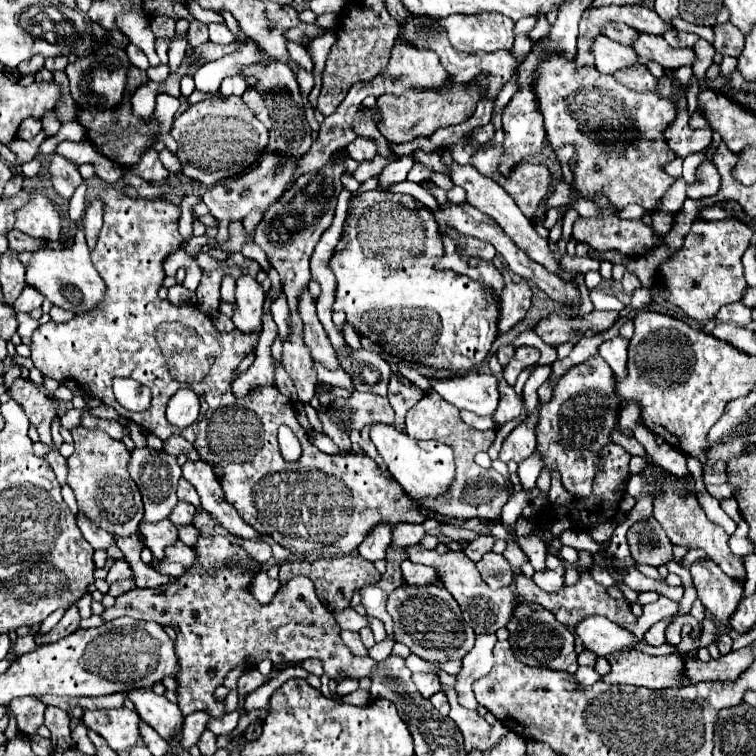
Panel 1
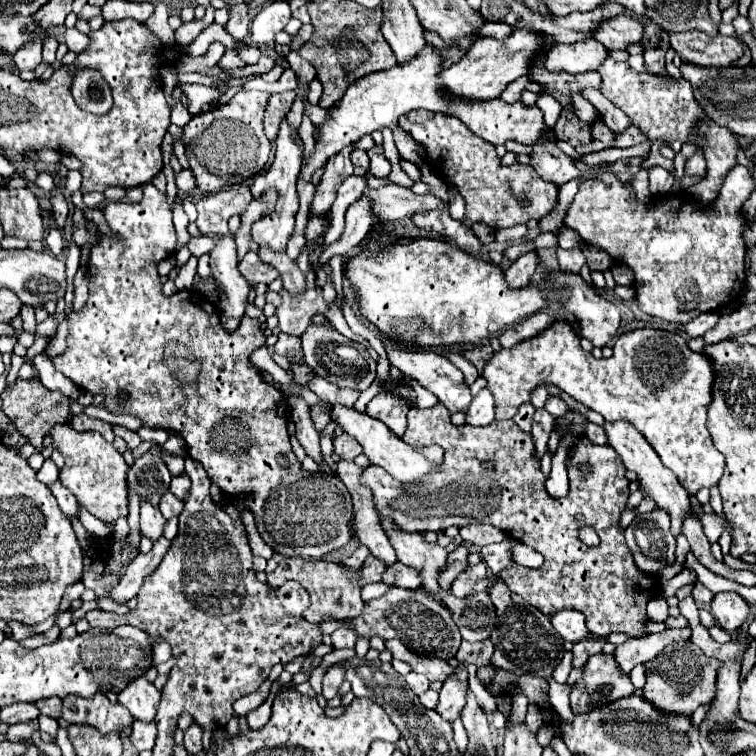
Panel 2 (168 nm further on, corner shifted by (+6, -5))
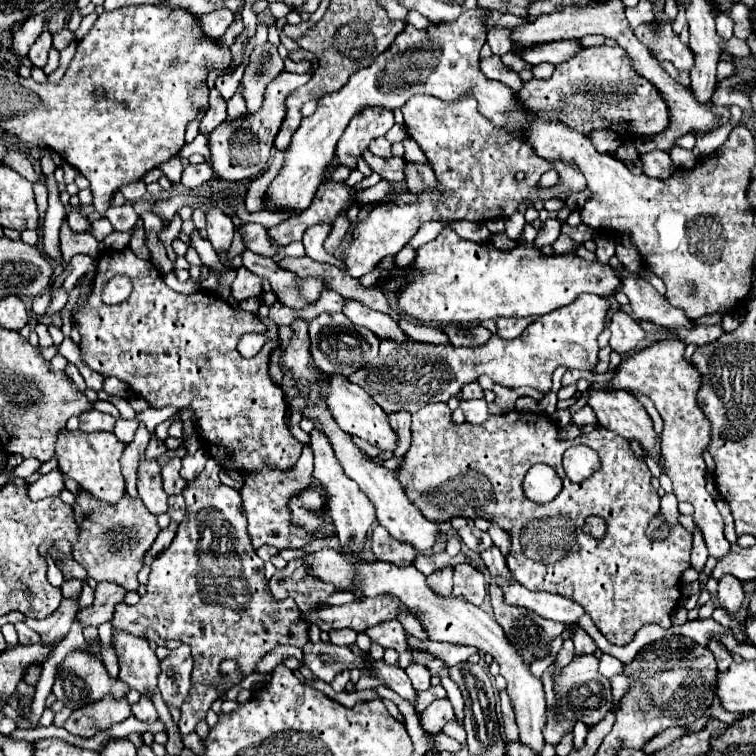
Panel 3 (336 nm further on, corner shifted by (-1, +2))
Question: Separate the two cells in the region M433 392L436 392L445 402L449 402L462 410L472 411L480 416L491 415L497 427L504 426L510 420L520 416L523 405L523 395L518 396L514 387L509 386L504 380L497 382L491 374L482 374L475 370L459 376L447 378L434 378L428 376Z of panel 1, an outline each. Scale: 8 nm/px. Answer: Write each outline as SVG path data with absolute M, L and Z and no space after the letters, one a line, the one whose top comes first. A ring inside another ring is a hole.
M475 370L459 376L434 378L428 376L433 392L445 402L480 416L495 414L499 401L497 378Z
M504 380L497 382L499 390L499 401L495 414L491 414L492 420L497 427L504 426L510 420L514 420L520 416L523 405L523 395L518 396L514 392L514 387L509 386Z

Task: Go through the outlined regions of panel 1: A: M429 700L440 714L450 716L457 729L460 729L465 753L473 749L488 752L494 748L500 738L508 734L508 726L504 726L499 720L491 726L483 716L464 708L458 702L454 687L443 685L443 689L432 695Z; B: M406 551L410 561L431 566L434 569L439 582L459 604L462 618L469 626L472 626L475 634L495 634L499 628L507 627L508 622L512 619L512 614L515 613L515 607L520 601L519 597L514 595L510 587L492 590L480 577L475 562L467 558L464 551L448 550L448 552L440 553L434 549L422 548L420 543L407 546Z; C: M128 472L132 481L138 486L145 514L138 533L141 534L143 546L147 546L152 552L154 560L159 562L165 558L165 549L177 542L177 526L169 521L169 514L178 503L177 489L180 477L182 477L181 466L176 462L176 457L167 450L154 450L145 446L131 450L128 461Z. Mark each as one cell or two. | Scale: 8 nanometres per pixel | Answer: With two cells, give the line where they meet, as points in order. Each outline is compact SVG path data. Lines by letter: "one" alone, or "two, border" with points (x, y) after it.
A: two, border (443, 689), (450, 707), (447, 714)
B: one
C: two, border (143, 518), (145, 521), (157, 521), (168, 518)

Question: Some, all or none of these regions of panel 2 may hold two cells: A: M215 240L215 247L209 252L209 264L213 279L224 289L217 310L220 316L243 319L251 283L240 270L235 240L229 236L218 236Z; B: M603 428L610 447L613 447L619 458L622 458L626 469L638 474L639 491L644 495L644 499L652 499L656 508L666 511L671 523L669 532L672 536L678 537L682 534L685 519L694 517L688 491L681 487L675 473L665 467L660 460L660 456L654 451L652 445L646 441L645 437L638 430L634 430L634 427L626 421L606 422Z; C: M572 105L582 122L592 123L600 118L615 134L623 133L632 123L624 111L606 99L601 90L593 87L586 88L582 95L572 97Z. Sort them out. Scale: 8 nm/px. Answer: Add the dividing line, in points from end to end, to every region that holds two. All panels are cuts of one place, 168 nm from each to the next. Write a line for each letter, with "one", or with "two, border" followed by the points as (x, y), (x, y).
A: one
B: one
C: two, border (580, 95), (592, 105), (599, 117)

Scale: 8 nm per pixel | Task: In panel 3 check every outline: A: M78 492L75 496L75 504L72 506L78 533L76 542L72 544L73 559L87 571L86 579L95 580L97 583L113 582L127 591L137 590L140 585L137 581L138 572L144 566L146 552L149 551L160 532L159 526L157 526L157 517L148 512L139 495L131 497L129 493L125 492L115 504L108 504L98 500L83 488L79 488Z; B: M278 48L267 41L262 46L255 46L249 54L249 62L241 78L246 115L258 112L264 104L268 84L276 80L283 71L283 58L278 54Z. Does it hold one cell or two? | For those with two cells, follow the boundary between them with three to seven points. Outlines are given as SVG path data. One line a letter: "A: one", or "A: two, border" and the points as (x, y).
A: one
B: one

